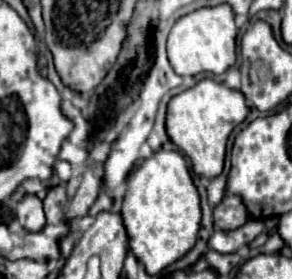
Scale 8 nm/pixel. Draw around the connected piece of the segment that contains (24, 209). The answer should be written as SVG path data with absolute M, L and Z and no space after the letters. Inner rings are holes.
M26 195L16 205L16 219L28 231L42 231L42 227L46 225L44 211L42 211L42 201L36 195Z

